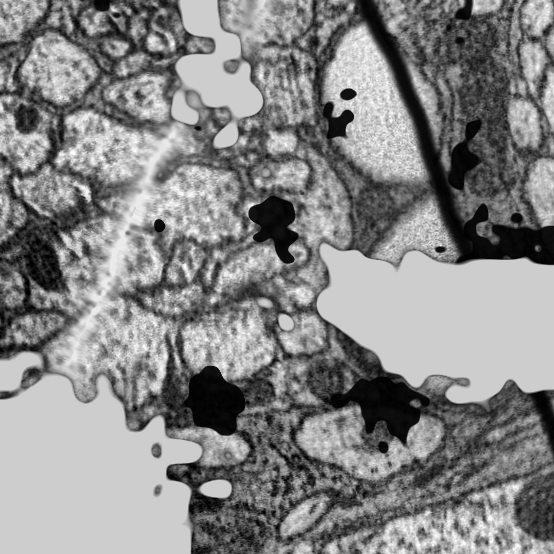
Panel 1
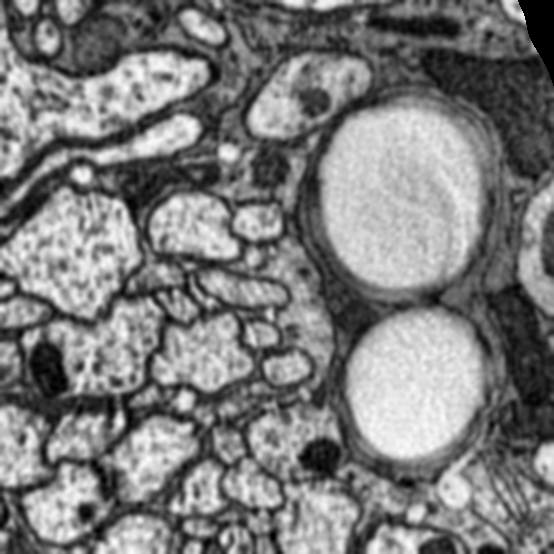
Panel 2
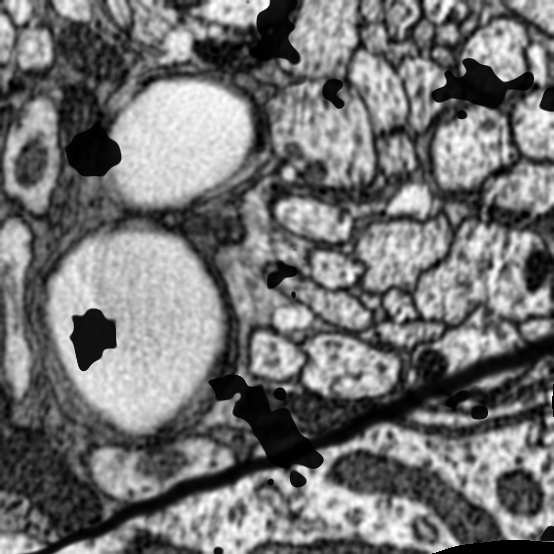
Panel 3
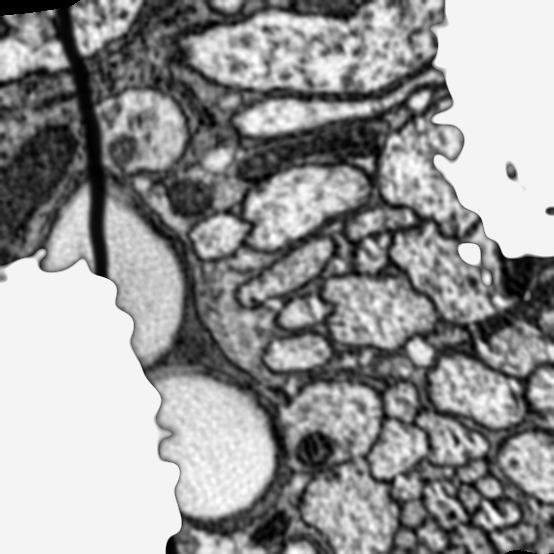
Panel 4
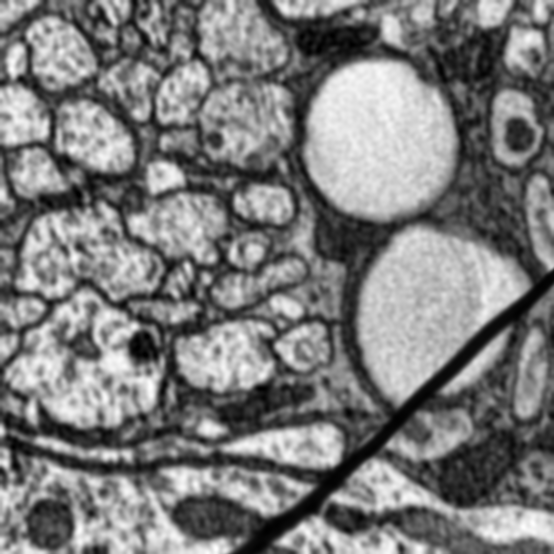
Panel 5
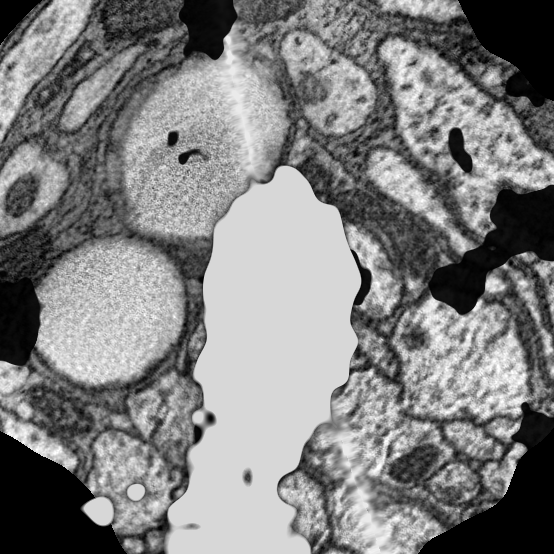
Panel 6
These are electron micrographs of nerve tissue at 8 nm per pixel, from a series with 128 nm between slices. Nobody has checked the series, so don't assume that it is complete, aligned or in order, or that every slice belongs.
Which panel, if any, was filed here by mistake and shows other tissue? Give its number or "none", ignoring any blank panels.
none

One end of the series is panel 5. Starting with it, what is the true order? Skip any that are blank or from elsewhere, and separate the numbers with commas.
5, 3, 6, 4, 2, 1

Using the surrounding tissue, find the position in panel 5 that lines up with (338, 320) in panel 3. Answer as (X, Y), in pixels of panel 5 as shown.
(243, 302)

